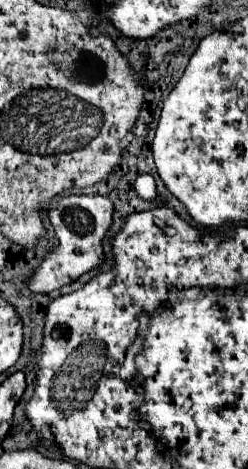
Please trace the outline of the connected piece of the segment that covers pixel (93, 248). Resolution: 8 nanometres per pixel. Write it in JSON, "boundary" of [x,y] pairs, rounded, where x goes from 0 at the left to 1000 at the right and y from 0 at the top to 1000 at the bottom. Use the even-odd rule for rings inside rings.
{"boundary":[[[274,416],[250,420],[226,441],[194,446],[194,467],[218,484],[234,522],[210,527],[210,539],[194,539],[177,557],[121,582],[121,620],[210,625],[226,616],[250,616],[258,608],[298,603],[323,586],[403,565],[419,557],[411,510],[452,475],[452,450],[452,429],[411,416]]]}

